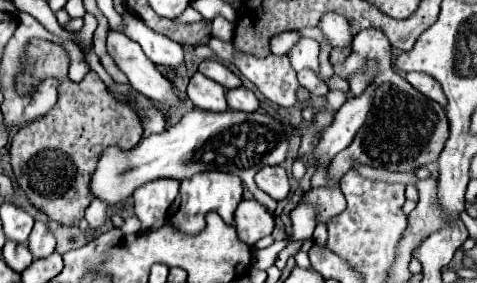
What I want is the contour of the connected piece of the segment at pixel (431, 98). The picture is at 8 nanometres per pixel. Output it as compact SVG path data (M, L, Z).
M364 29L354 35L350 57L344 63L340 63L340 65L364 65L364 61L376 59L380 63L380 71L374 81L378 89L376 89L374 105L368 113L364 127L358 131L352 145L338 153L330 164L328 174L330 179L333 178L334 183L313 188L304 195L302 203L310 203L318 207L318 217L316 217L318 221L326 223L330 217L346 209L347 203L340 188L340 180L351 169L353 161L358 161L362 165L370 165L370 167L382 167L382 169L396 171L396 173L406 173L406 171L412 173L418 167L434 163L440 157L440 151L444 149L448 141L450 125L448 125L448 117L442 107L448 103L448 99L444 97L440 83L428 77L428 73L408 73L406 75L408 81L406 81L392 69L390 57L392 57L392 51L390 51L388 37L380 29Z

